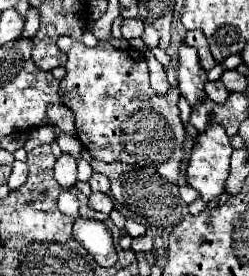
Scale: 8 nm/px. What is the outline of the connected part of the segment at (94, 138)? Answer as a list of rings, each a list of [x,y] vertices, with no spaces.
[[[59,36],[57,46],[67,54],[67,76],[61,84],[67,92],[67,106],[75,112],[77,138],[87,152],[101,162],[155,166],[163,178],[177,184],[187,136],[177,108],[179,88],[163,96],[155,94],[149,86],[145,56],[139,50],[117,50],[107,42],[89,48],[71,36]]]

